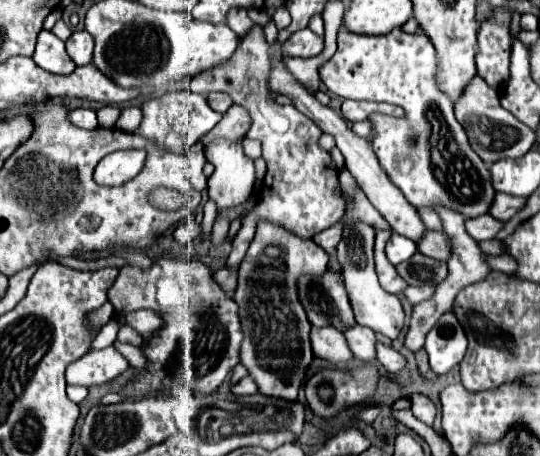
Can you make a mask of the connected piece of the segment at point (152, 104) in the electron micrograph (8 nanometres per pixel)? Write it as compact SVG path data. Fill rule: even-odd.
M187 89L173 91L163 97L145 101L141 105L141 113L143 113L143 121L135 133L157 143L165 151L185 151L187 147L195 145L207 131L211 131L221 121L221 115L215 113L207 105L207 99L203 95L187 91Z

